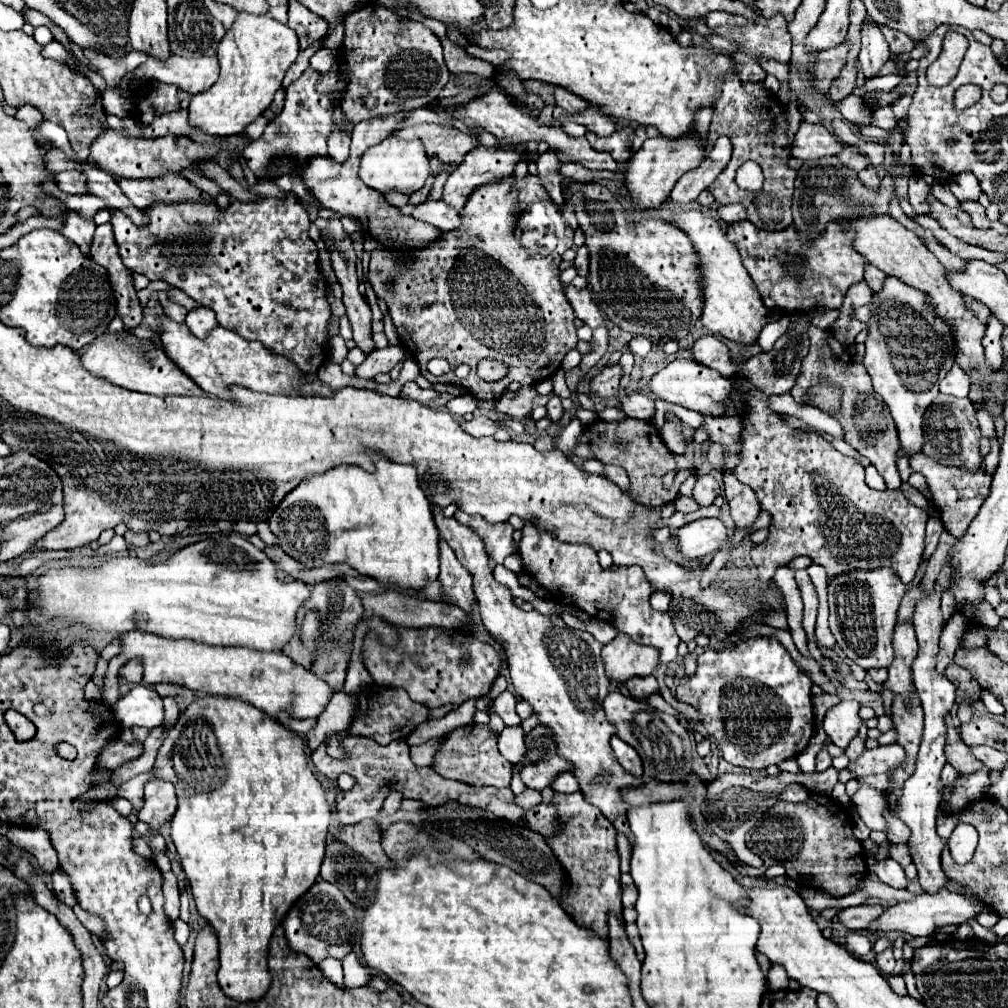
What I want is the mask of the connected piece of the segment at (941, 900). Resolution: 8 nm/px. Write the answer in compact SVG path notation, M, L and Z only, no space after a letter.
M938 890L936 894L920 892L912 900L898 902L892 908L888 908L886 914L882 914L882 918L878 918L878 922L874 922L874 926L868 926L868 930L904 932L904 934L912 934L912 936L930 936L936 932L936 928L948 926L948 924L962 924L964 920L974 918L978 912L980 912L980 906L976 902L972 902L964 896L952 894L948 890Z

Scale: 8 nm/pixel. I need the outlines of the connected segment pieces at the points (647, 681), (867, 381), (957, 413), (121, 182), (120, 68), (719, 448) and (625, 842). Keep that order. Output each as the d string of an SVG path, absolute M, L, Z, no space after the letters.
M634 676L626 682L626 686L628 686L630 696L638 700L644 700L648 694L658 692L658 682L654 676Z
M810 326L808 338L810 338L810 352L802 360L802 370L792 388L792 396L796 398L796 402L802 402L810 384L814 384L820 376L828 376L830 382L842 386L842 390L844 390L842 392L842 414L836 418L846 432L846 442L876 466L878 474L886 482L886 488L900 488L902 480L900 480L900 474L896 468L896 458L898 458L896 452L900 448L900 442L898 442L896 426L894 426L894 420L890 418L890 410L886 410L886 404L882 402L882 398L878 398L878 394L874 394L872 378L866 372L864 364L856 362L850 356L850 352L834 338L834 334L830 330Z
M946 398L940 404L934 404L924 414L924 446L922 452L930 454L936 462L942 462L944 466L970 466L970 470L976 470L984 464L984 458L978 452L980 442L980 428L976 422L976 410L974 404L964 398Z
M164 174L158 178L142 178L142 180L118 178L116 182L122 188L122 192L130 198L130 202L140 210L150 206L150 202L154 202L154 200L164 200L164 202L176 202L176 200L180 202L180 200L188 200L188 198L212 200L210 196L206 196L204 192L194 188L180 174Z
M80 48L84 58L98 70L98 74L106 80L106 86L108 88L118 88L120 86L120 80L124 78L126 72L132 72L134 68L138 68L146 58L148 54L146 52L136 52L136 54L130 54L122 60L114 60L110 56L106 58L100 58L100 52L96 54L96 50L88 50L88 48Z
M712 442L710 448L708 448L708 462L712 464L712 468L724 472L724 458L726 458L726 452L724 452L724 446L722 444L716 444Z
M626 834L616 836L616 846L618 846L618 856L620 856L620 870L628 872L630 870L630 840L626 838Z

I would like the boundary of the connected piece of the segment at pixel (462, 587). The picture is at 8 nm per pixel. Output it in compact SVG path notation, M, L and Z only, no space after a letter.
M440 538L440 576L438 580L444 586L444 602L456 604L470 614L472 602L474 602L472 574L458 562L454 550L442 538Z

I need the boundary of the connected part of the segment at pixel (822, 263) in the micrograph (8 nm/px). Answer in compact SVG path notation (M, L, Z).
M740 220L728 226L726 236L730 238L730 242L734 242L734 246L740 250L742 256L742 264L748 270L748 274L752 274L752 280L762 296L762 302L768 310L784 310L784 312L812 312L812 310L820 310L820 308L838 308L842 304L842 298L846 294L846 290L862 280L864 274L864 264L866 260L850 246L850 234L846 234L842 230L842 226L838 226L838 222L828 222L826 230L822 234L818 234L816 238L806 240L794 224L786 226L784 230L776 232L768 232L768 230L760 230L756 228L752 222L748 220Z

